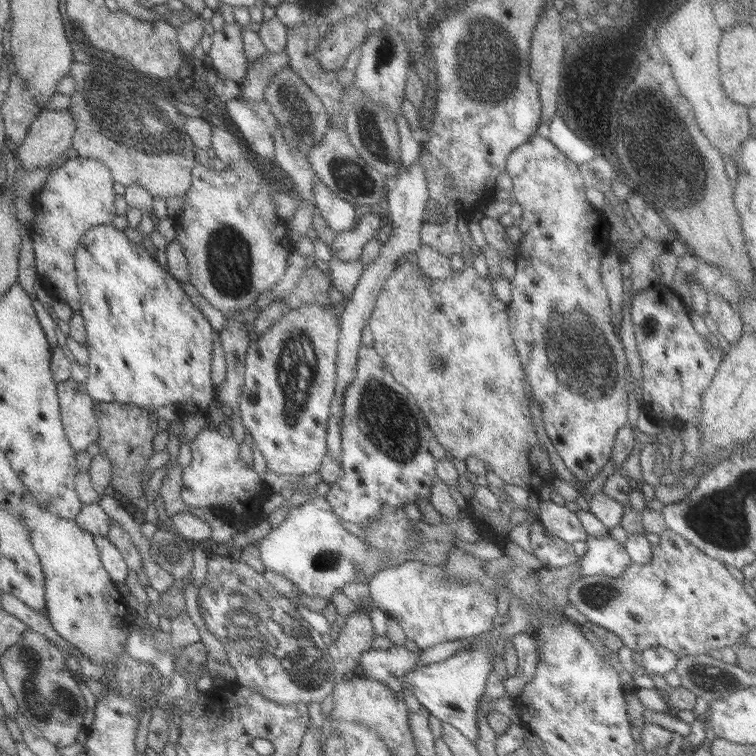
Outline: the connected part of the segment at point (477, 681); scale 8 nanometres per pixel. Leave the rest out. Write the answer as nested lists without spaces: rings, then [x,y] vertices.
[[[477,638],[475,645],[467,650],[459,650],[453,656],[427,666],[407,672],[399,682],[401,691],[407,689],[415,697],[420,706],[429,711],[441,723],[456,728],[467,740],[475,743],[477,738],[478,702],[483,697],[487,675],[491,673],[491,660],[495,654]]]

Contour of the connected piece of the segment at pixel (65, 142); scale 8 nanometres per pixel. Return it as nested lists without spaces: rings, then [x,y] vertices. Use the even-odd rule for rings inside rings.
[[[44,109],[33,119],[27,135],[15,150],[15,158],[26,171],[51,167],[57,158],[70,148],[75,124],[66,109]]]

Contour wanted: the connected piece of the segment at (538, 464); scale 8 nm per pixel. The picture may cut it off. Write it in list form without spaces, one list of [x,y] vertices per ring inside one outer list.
[[[458,214],[456,221],[457,234],[462,246],[463,268],[461,268],[461,272],[455,272],[449,278],[443,278],[443,280],[429,280],[429,278],[422,276],[415,263],[408,262],[404,258],[398,261],[391,274],[383,282],[381,290],[377,293],[373,310],[367,321],[373,338],[373,346],[371,348],[379,355],[381,362],[385,365],[387,372],[391,373],[395,382],[398,382],[409,393],[409,396],[412,396],[423,421],[425,421],[425,425],[427,425],[433,438],[439,443],[444,452],[451,454],[457,460],[465,460],[467,456],[473,456],[473,458],[481,460],[484,465],[487,464],[489,472],[493,472],[504,484],[519,486],[519,488],[524,488],[529,492],[538,493],[542,486],[551,485],[553,480],[558,477],[555,475],[551,463],[549,463],[545,447],[539,443],[537,434],[535,434],[535,425],[529,412],[529,398],[525,395],[524,372],[509,332],[506,305],[495,298],[489,282],[485,278],[479,278],[478,273],[472,266],[473,257],[468,245],[471,239],[467,229],[469,219],[469,217]]]

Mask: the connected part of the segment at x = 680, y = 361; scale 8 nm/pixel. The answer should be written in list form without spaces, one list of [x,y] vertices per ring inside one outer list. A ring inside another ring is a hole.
[[[643,290],[635,293],[630,304],[628,312],[634,328],[636,350],[641,366],[641,380],[639,382],[642,402],[649,404],[657,421],[670,424],[675,422],[677,425],[691,423],[695,428],[699,428],[700,398],[720,365],[722,359],[720,351],[708,343],[703,335],[696,333],[693,327],[691,328],[689,313],[685,314],[685,310],[681,306],[677,308],[677,312],[671,310],[667,304],[661,302],[657,292]]]

